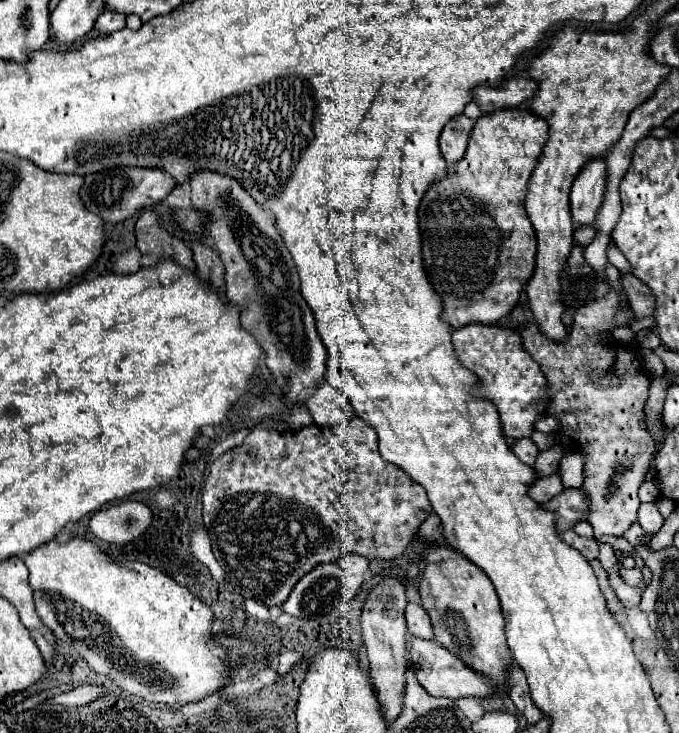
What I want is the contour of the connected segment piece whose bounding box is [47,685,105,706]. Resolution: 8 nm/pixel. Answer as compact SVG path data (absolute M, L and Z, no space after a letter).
M86 685L80 686L68 693L62 693L48 699L50 704L61 704L64 706L79 706L87 704L99 697L105 689L101 686Z

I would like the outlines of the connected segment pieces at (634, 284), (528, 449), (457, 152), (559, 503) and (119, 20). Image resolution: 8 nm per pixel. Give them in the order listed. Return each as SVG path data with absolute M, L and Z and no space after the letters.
M622 274L622 286L628 294L634 316L638 320L654 318L656 298L652 298L652 290L648 290L648 286L644 286L644 282L638 282L638 278L634 274Z
M520 438L520 440L512 446L512 450L514 450L514 454L516 454L522 462L526 462L528 466L532 466L532 464L536 462L536 458L538 458L538 448L536 448L536 444L534 444L530 438Z
M464 114L454 116L444 126L444 130L440 134L440 150L448 164L454 164L464 156L466 144L468 144L468 134L470 134L472 126L474 126L474 120L470 120Z
M566 488L560 496L546 502L544 508L558 514L558 520L556 520L558 532L566 532L566 530L574 528L576 522L586 518L588 498L580 488Z
M104 10L98 20L96 20L96 30L100 30L102 34L112 34L116 30L126 28L126 16L120 12L112 12L112 10Z

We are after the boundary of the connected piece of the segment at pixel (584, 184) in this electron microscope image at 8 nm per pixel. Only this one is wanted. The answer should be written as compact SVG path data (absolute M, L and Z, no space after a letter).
M594 158L582 166L570 192L570 208L574 222L582 226L594 222L606 194L606 182L608 172L604 158Z

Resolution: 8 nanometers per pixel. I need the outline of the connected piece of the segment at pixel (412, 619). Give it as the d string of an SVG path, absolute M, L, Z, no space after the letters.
M410 602L406 606L406 626L408 626L408 632L412 636L418 636L418 638L434 638L432 634L432 626L430 626L430 618L428 618L428 612L416 604L416 602Z

